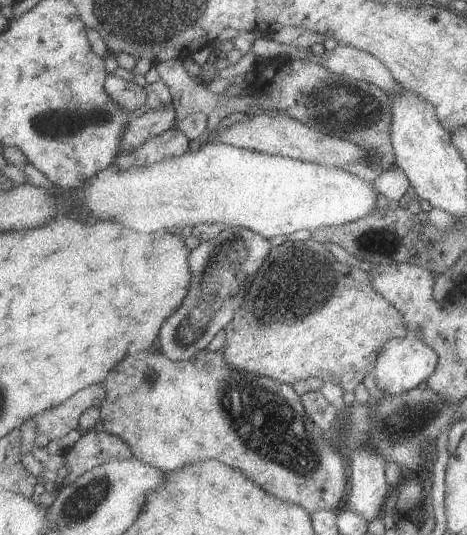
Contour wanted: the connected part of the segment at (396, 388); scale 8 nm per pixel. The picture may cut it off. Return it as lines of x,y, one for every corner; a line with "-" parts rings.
416,334
390,339
380,351
373,370
376,384
386,395
398,396
410,392
435,373
438,359
436,351

